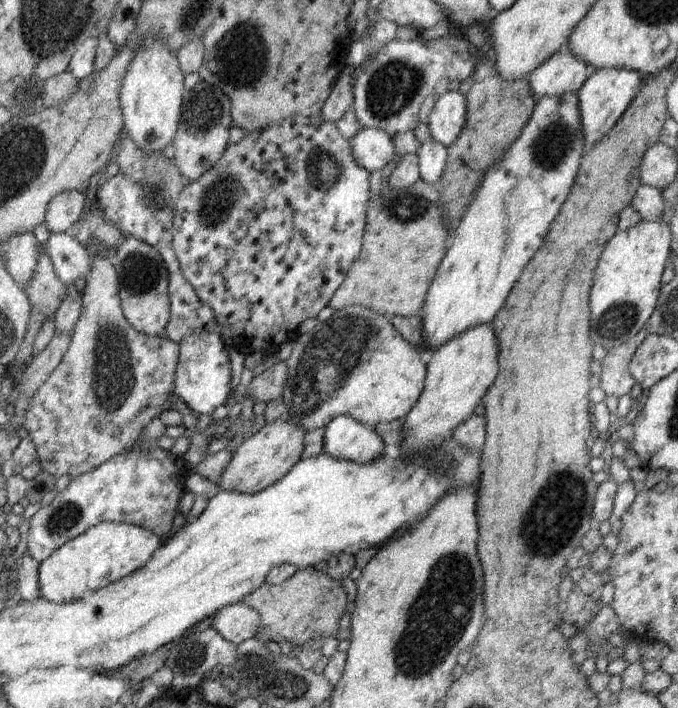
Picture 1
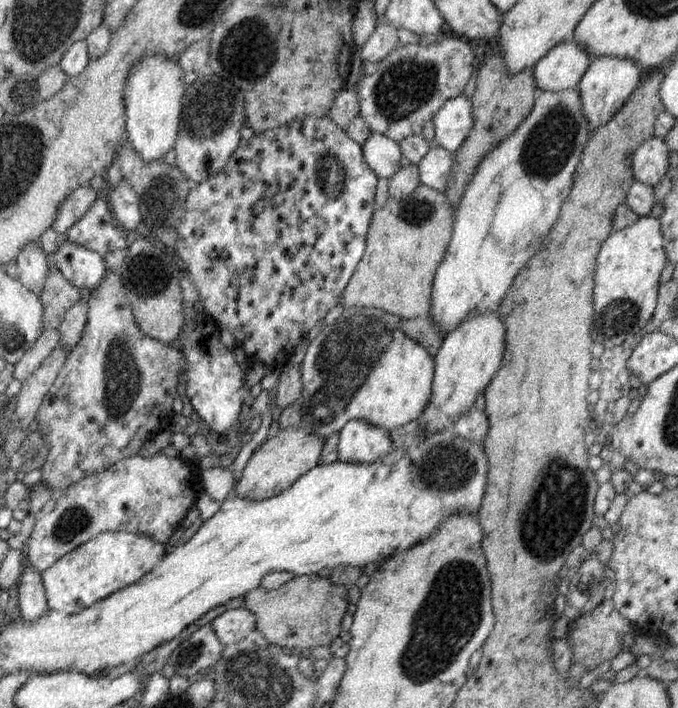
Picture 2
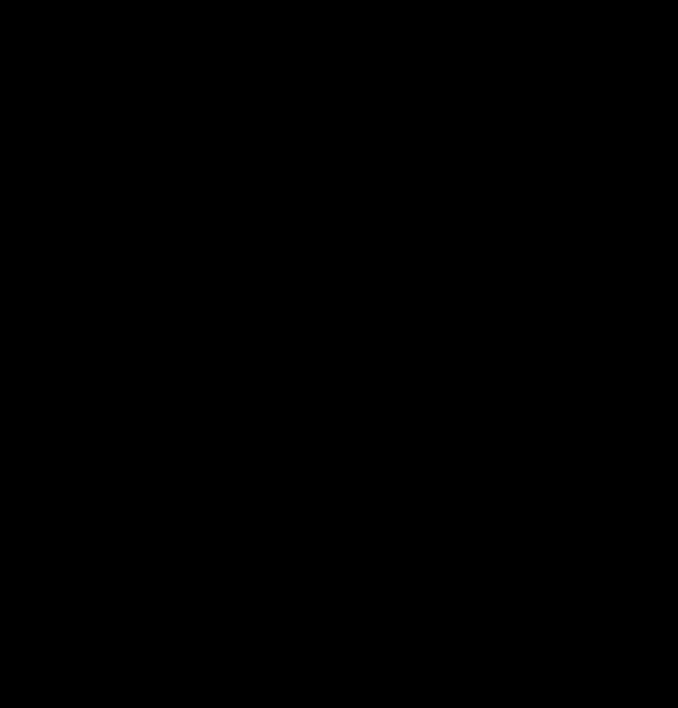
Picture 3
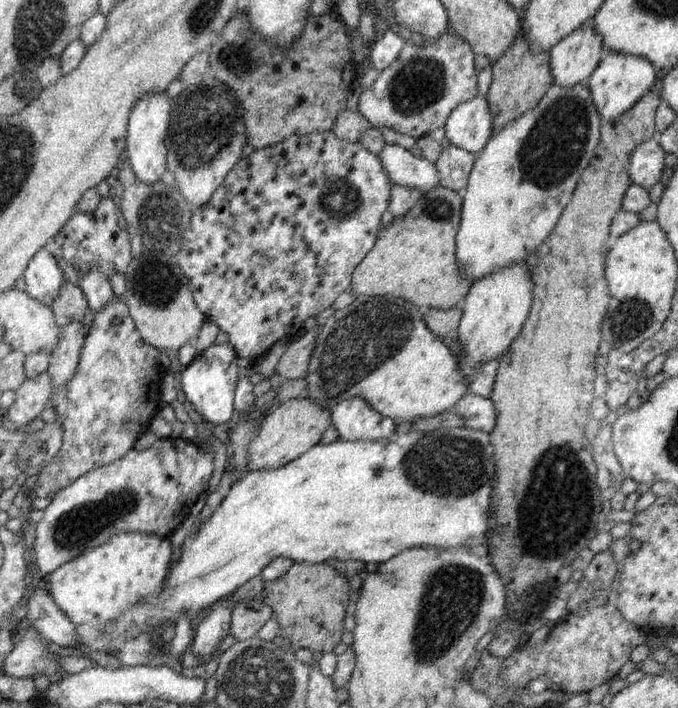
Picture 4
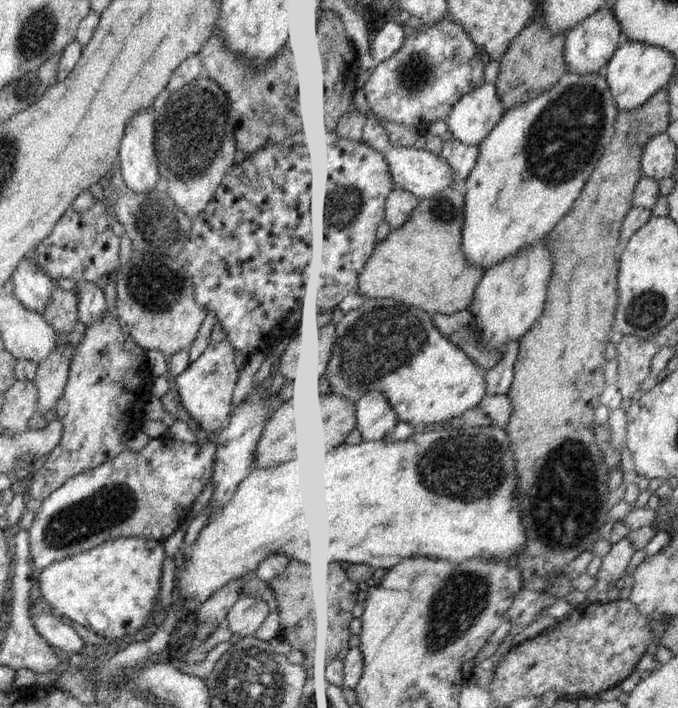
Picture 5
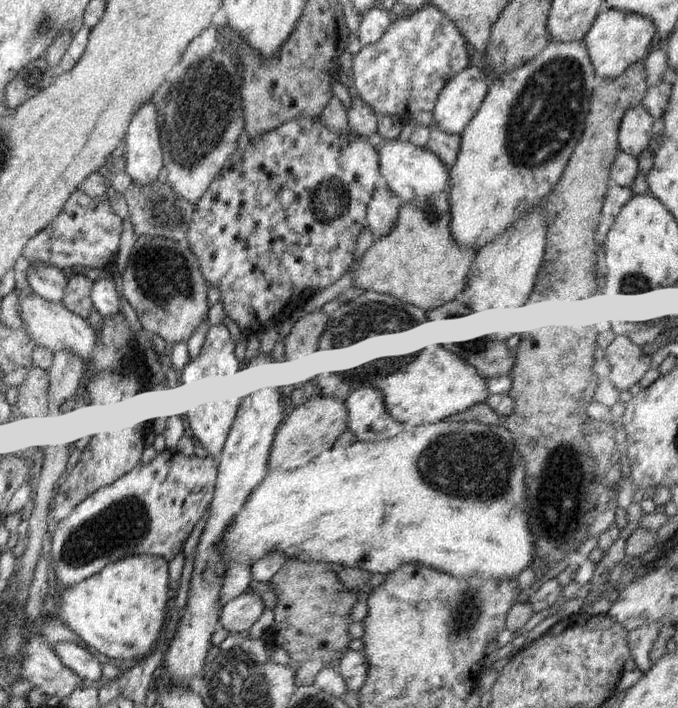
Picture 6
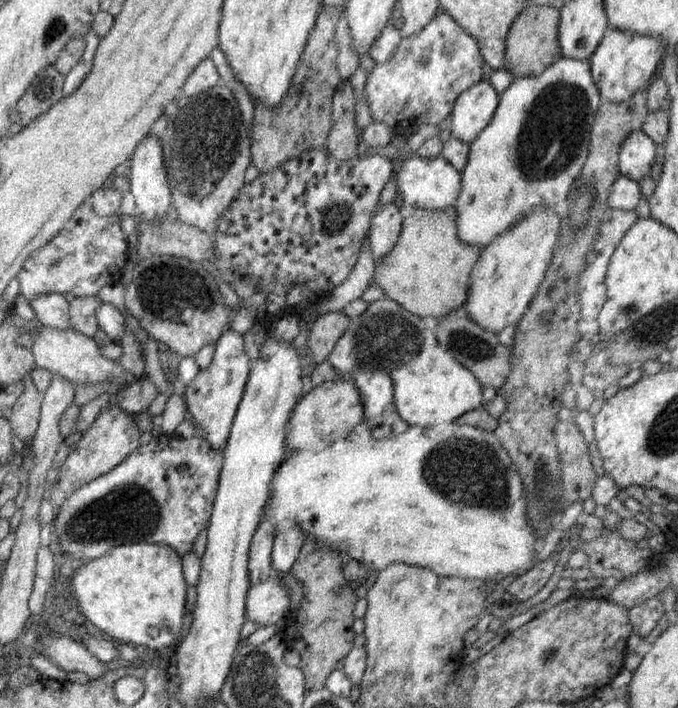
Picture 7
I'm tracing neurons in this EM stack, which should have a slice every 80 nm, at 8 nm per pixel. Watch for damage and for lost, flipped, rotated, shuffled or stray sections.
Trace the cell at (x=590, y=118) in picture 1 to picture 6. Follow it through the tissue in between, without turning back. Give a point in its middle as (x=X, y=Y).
(x=616, y=40)

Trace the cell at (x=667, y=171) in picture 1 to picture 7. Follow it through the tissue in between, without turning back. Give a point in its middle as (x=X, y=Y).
(x=637, y=155)

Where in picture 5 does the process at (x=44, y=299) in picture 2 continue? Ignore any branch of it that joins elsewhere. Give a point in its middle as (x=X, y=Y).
(x=62, y=314)

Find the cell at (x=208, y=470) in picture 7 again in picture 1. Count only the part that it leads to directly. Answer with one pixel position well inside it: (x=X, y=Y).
(x=143, y=488)

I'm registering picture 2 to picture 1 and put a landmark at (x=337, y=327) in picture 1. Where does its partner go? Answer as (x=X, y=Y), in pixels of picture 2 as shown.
(x=341, y=332)

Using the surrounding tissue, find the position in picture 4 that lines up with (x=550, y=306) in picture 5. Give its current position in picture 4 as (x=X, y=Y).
(x=539, y=308)

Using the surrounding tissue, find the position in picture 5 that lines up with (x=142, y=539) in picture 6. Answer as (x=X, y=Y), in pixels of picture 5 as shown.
(x=133, y=525)

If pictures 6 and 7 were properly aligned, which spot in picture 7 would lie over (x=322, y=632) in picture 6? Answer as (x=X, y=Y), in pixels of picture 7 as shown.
(x=330, y=632)

